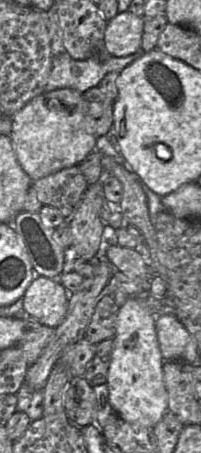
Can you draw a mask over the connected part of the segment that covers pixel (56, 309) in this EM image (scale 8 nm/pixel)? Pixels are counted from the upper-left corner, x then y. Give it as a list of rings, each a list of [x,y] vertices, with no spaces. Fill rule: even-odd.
[[[35,276],[23,296],[24,314],[56,328],[66,316],[69,292],[58,279]]]

